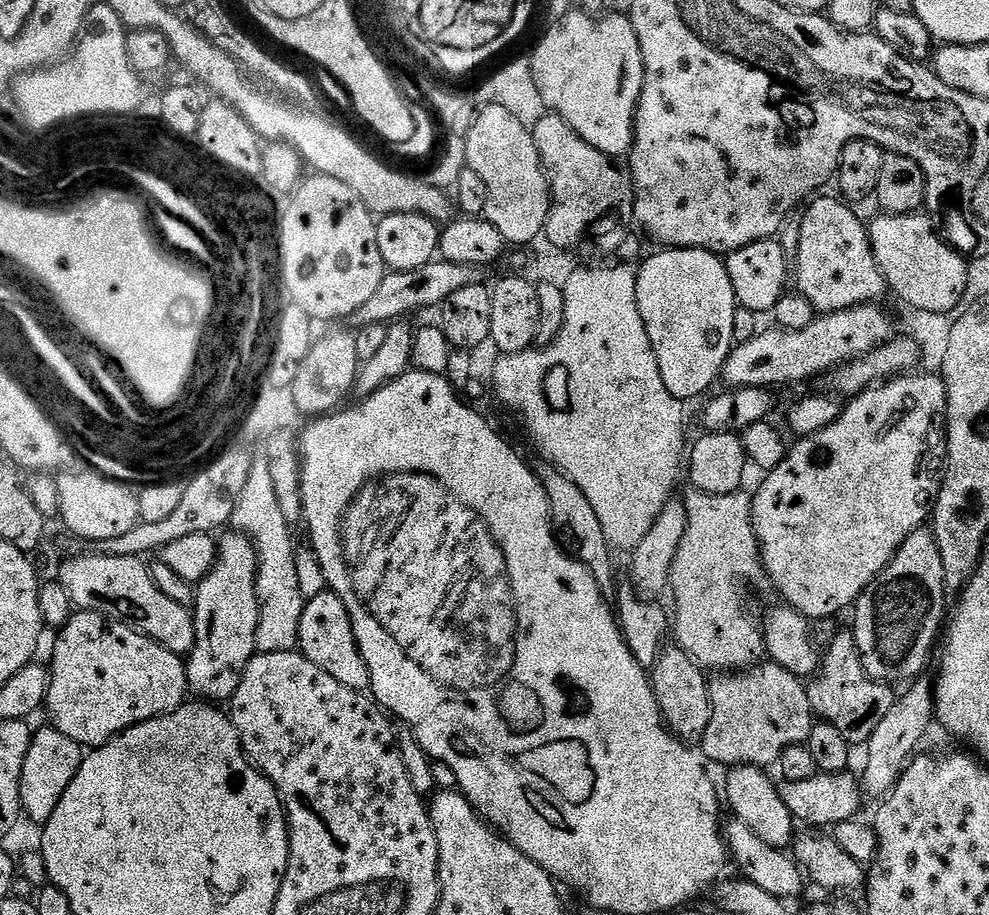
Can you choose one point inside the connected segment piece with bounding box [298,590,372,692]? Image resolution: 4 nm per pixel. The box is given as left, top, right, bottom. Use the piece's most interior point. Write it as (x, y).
(326, 636)

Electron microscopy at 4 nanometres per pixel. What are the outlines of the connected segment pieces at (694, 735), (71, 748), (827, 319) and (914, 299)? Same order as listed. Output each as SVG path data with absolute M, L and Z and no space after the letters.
M679 646L665 647L650 672L652 693L656 696L664 723L685 742L699 741L706 734L706 726L710 726L712 707L708 697L709 681L704 680L704 675L705 669Z
M45 726L36 728L32 733L30 750L26 754L26 762L22 766L22 778L20 779L20 807L23 815L28 816L42 826L54 814L58 802L62 802L62 794L66 794L66 786L74 782L74 774L78 774L80 763L84 760L85 753L74 738L66 738L56 728Z
M879 303L859 304L846 310L838 310L827 314L817 315L810 326L802 330L789 332L788 329L779 326L773 327L773 332L760 330L756 336L748 342L736 344L728 355L728 361L724 363L722 380L729 389L737 388L766 388L771 389L772 384L796 384L799 380L812 380L819 372L831 373L837 366L852 363L859 356L872 352L882 344L887 344L893 339L892 324L888 321L886 313L880 309Z
M914 212L904 216L880 214L873 224L867 225L868 237L890 292L902 303L909 304L909 309L952 314L961 307L960 299L965 299L968 291L969 261L963 260L936 233L931 218L924 215Z

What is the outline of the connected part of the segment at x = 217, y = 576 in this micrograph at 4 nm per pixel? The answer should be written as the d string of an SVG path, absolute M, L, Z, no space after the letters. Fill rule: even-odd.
M232 530L229 533L229 536L219 537L214 566L194 588L196 646L186 657L186 667L189 693L200 702L231 701L242 682L246 666L258 652L257 553L252 541L243 532Z

